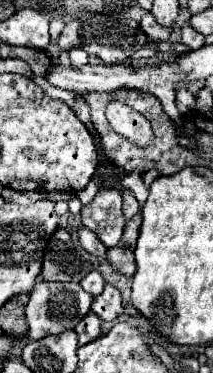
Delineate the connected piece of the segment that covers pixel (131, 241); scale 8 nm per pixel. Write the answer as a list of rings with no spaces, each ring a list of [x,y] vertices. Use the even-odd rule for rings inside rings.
[[[141,211],[125,223],[125,231],[123,231],[123,237],[119,239],[119,243],[115,247],[107,249],[107,259],[109,259],[111,267],[127,277],[131,277],[135,273],[133,249],[135,249],[137,237],[139,237],[139,227],[141,227]]]

